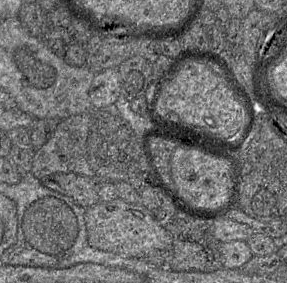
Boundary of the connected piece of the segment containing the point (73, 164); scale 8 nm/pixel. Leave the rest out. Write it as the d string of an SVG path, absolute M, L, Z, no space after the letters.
M89 112L72 115L58 121L48 141L39 149L35 149L31 174L38 180L42 180L54 173L68 172L94 178L94 171L87 160L87 138L89 131Z

